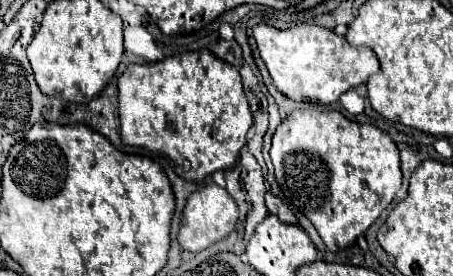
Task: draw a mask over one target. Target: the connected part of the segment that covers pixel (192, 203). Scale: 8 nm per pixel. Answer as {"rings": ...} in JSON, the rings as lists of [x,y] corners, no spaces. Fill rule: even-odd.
{"rings":[[[210,183],[206,187],[194,191],[186,199],[186,207],[184,207],[182,215],[184,215],[184,221],[178,231],[178,243],[182,249],[186,249],[190,253],[204,251],[212,243],[224,239],[228,233],[232,233],[236,229],[236,223],[238,223],[238,207],[236,207],[234,199],[228,195],[226,189],[218,187],[216,183]]]}

